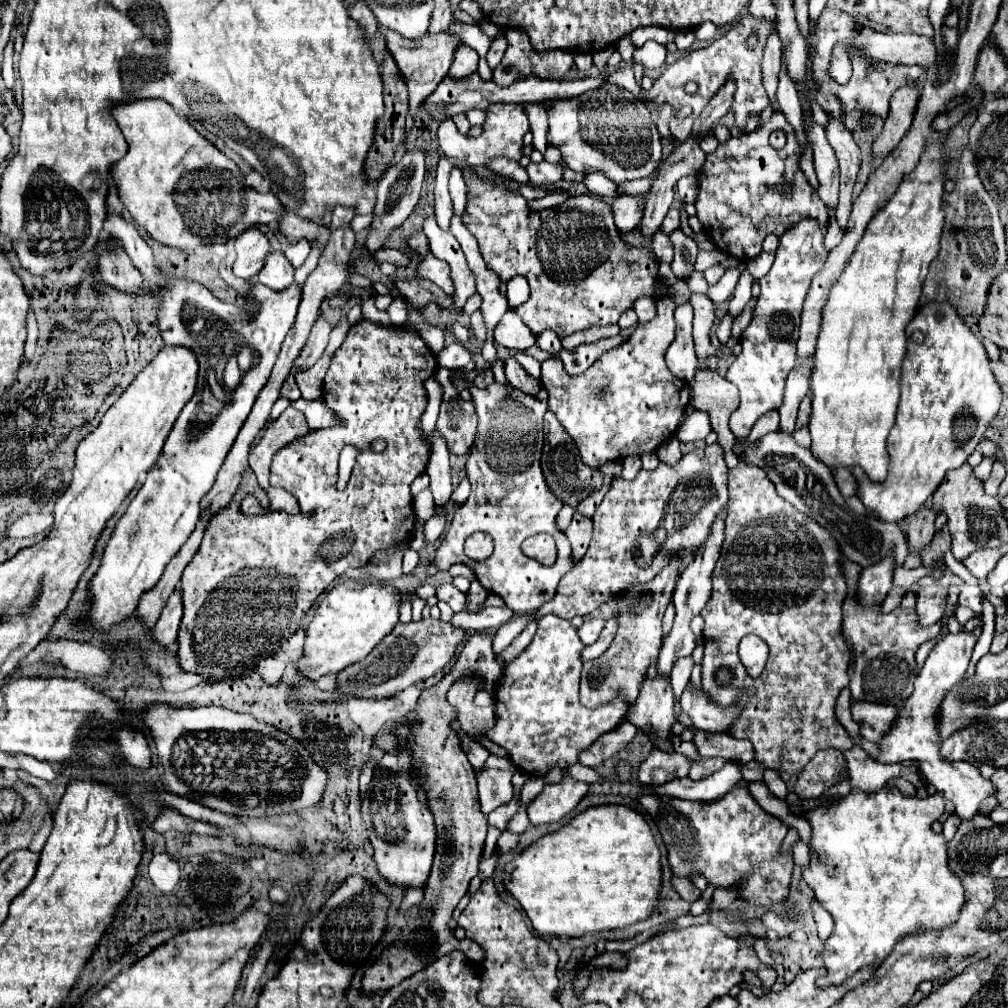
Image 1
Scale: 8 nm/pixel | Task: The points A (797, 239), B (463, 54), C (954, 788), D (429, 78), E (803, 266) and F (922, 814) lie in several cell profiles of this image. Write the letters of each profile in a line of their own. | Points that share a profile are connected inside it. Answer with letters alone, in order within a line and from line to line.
A E
B
C
D
F

